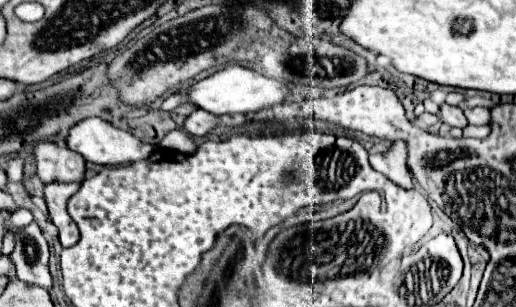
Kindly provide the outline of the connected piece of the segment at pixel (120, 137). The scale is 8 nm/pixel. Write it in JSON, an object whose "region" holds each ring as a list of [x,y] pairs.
{"region":[[[88,118],[88,120],[82,120],[80,124],[72,126],[66,142],[68,142],[68,148],[82,154],[86,162],[94,162],[94,164],[102,164],[102,166],[120,166],[120,164],[136,162],[136,160],[148,158],[154,150],[152,144],[144,144],[130,132],[114,128],[112,124],[108,124],[100,118]]]}

